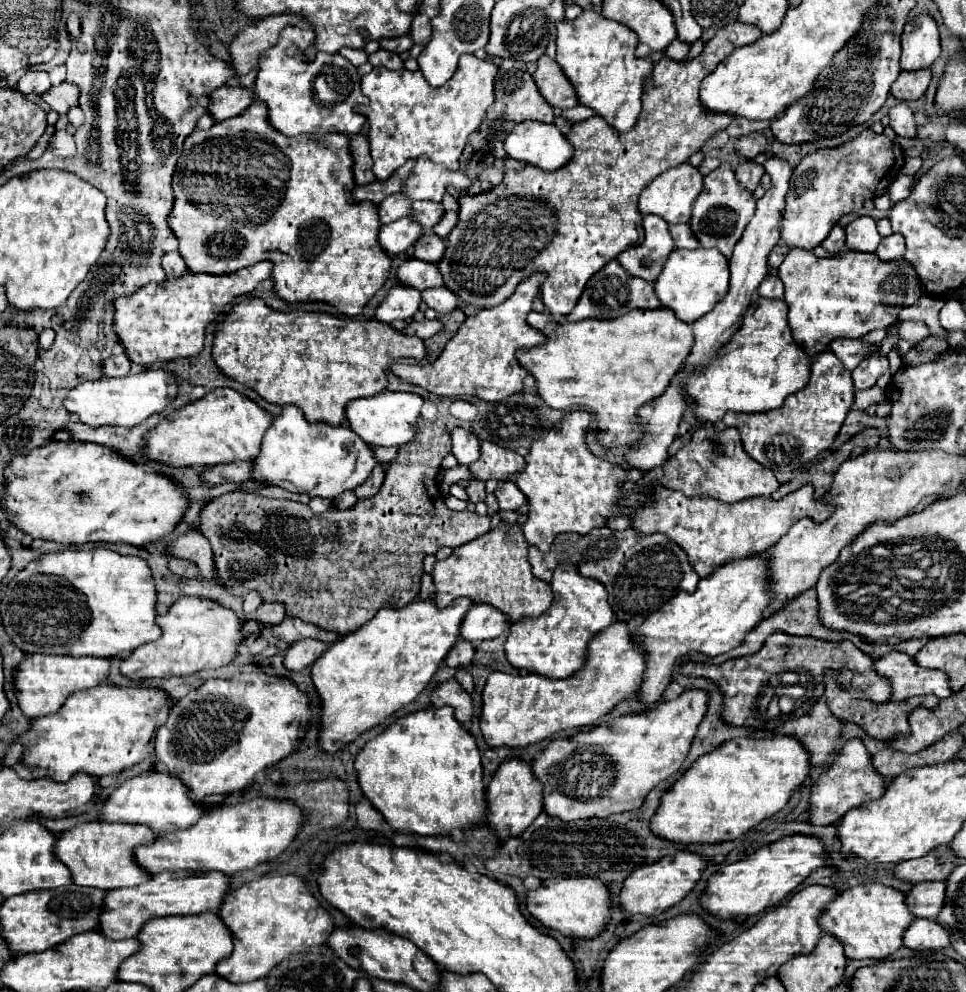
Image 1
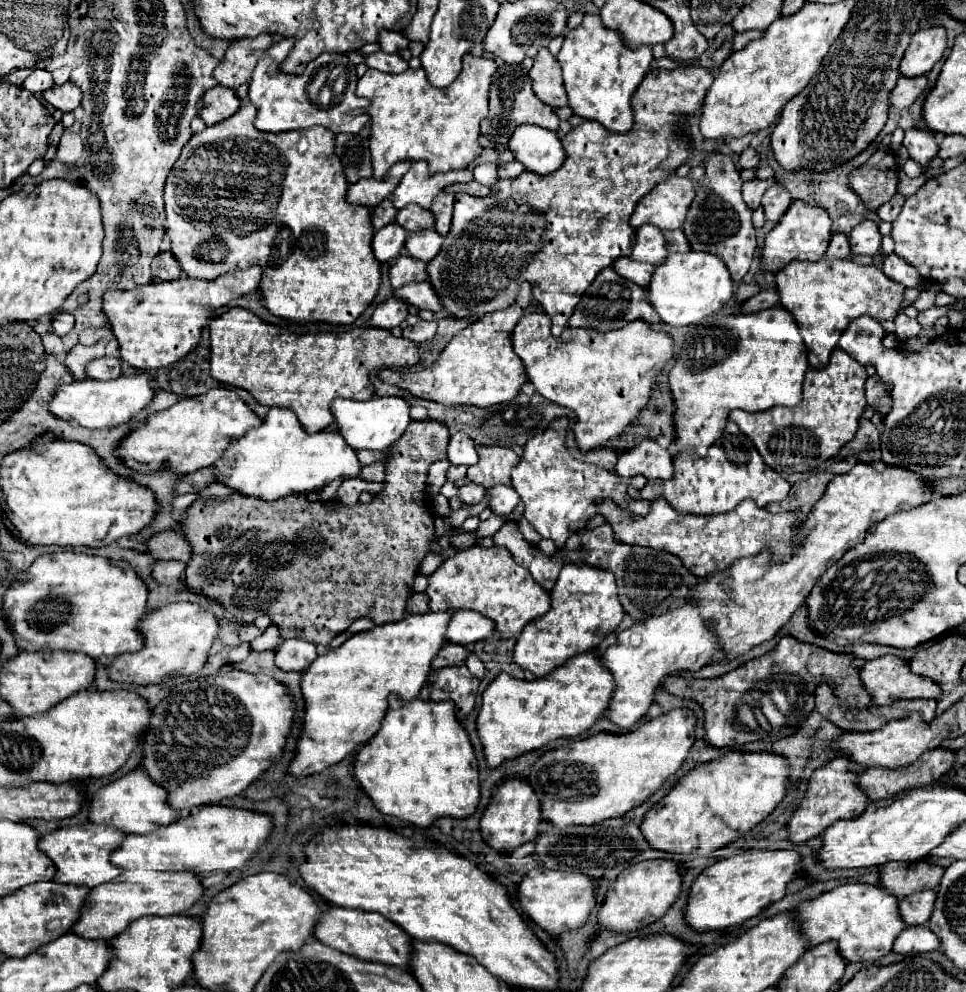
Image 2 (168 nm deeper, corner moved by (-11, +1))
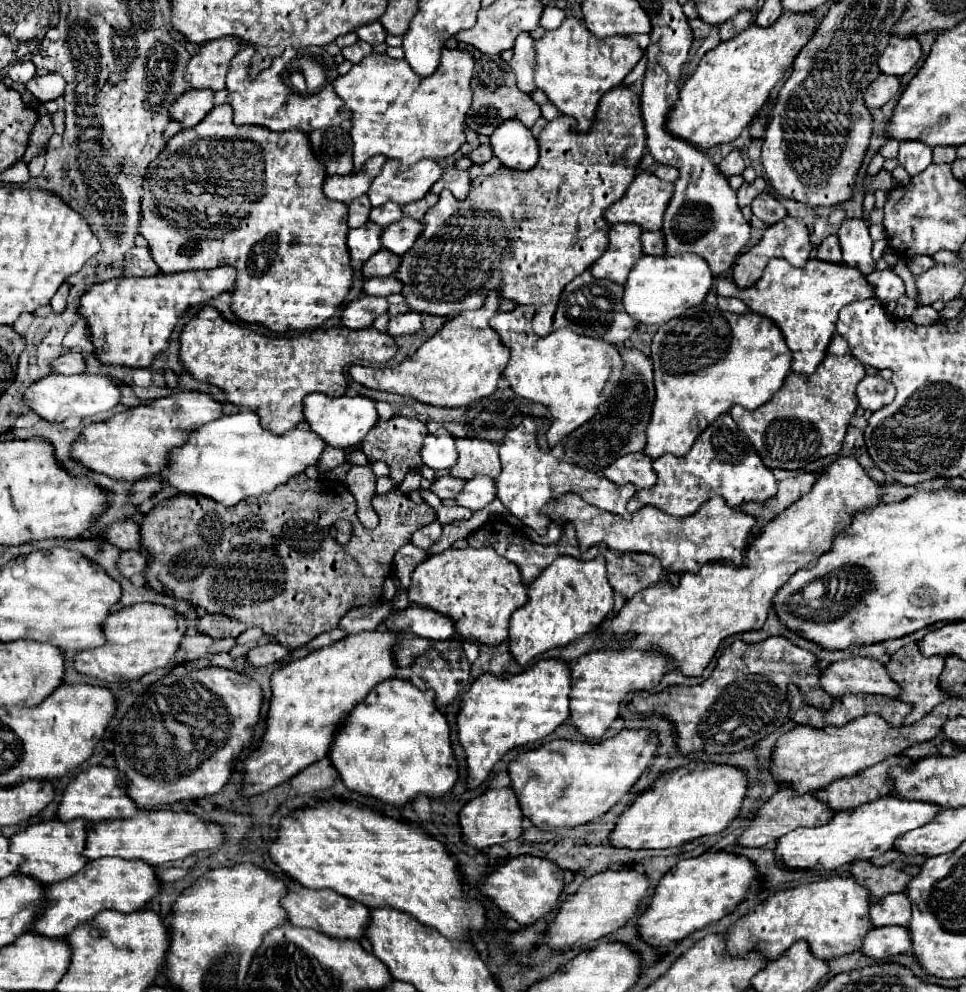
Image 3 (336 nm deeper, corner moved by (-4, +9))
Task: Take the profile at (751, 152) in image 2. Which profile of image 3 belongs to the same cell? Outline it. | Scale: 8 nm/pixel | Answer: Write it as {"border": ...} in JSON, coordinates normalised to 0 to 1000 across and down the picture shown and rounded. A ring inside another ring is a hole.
{"border":[[[759,150],[751,160],[746,160],[746,164],[742,166],[744,174],[751,176],[751,178],[757,178],[757,176],[767,176],[769,170],[771,170],[771,164],[769,164],[769,158],[767,158],[767,152],[765,150]]]}

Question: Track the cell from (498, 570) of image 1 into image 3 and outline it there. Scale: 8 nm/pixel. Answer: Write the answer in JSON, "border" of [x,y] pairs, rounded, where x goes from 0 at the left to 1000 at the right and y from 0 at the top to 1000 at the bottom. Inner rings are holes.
{"border":[[[506,551],[463,553],[432,570],[425,580],[423,606],[469,624],[475,642],[512,652],[525,644],[529,618],[546,608],[546,592],[539,588],[535,570],[523,566]]]}

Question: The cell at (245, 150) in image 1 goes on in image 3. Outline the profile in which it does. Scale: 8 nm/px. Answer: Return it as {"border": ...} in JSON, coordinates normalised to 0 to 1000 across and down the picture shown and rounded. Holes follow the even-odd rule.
{"border":[[[233,104],[233,106],[225,106],[225,108],[220,108],[218,110],[218,114],[206,124],[206,126],[202,126],[200,130],[189,130],[189,132],[185,132],[183,136],[179,136],[175,142],[173,142],[173,146],[171,146],[171,150],[169,150],[169,154],[154,166],[154,172],[152,172],[154,176],[150,178],[152,182],[150,182],[150,195],[148,197],[152,197],[152,201],[156,201],[156,203],[152,203],[150,207],[148,207],[148,211],[146,211],[146,229],[144,229],[144,235],[146,235],[146,239],[150,239],[152,241],[152,245],[154,245],[154,253],[156,253],[156,259],[158,259],[158,263],[160,263],[160,267],[165,269],[165,273],[167,275],[185,275],[185,273],[196,273],[196,271],[223,271],[223,269],[229,269],[229,267],[239,267],[239,269],[243,269],[245,271],[245,285],[243,285],[243,289],[241,289],[241,301],[239,301],[239,314],[243,316],[243,320],[247,322],[247,324],[254,324],[254,326],[266,326],[266,328],[272,328],[272,330],[276,330],[278,334],[285,334],[285,336],[293,336],[293,334],[318,334],[318,332],[324,332],[324,330],[330,330],[330,328],[334,328],[351,309],[353,309],[353,305],[355,305],[355,301],[357,301],[357,297],[361,295],[361,289],[363,289],[363,279],[365,279],[365,273],[363,273],[363,261],[361,261],[361,251],[359,251],[359,247],[357,247],[357,239],[359,239],[359,229],[357,229],[357,211],[359,211],[359,207],[355,207],[355,205],[351,205],[351,203],[343,203],[343,201],[339,201],[334,195],[332,195],[332,186],[334,186],[334,182],[336,182],[336,170],[332,170],[332,164],[324,158],[324,154],[320,154],[320,142],[318,142],[318,136],[316,134],[307,134],[307,130],[303,130],[303,132],[295,132],[295,134],[278,134],[278,130],[270,130],[270,128],[245,128],[245,126],[241,126],[241,110],[237,110],[237,104]],[[177,168],[177,184],[179,186],[187,186],[187,184],[181,184],[181,182],[198,182],[198,184],[208,184],[208,186],[212,186],[212,189],[216,189],[216,191],[212,191],[212,195],[216,193],[218,197],[225,197],[227,201],[235,201],[235,203],[252,203],[252,223],[243,223],[243,227],[241,227],[241,231],[237,233],[237,237],[233,237],[231,241],[200,241],[200,239],[192,239],[192,235],[187,235],[187,231],[179,231],[179,227],[175,227],[175,223],[171,223],[171,221],[167,221],[165,219],[165,215],[163,215],[163,207],[160,207],[160,211],[156,211],[156,207],[158,207],[158,201],[156,201],[156,193],[154,193],[154,189],[160,189],[160,186],[165,186],[167,182],[165,182],[165,170],[175,170]]]}

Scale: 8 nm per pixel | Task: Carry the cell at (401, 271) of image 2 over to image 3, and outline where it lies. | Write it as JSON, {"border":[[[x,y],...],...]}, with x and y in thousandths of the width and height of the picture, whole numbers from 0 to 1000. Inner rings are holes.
{"border":[[[401,251],[390,253],[384,261],[380,261],[374,269],[374,277],[376,279],[399,279],[399,277],[407,277],[411,273],[413,267],[413,259],[403,255]]]}

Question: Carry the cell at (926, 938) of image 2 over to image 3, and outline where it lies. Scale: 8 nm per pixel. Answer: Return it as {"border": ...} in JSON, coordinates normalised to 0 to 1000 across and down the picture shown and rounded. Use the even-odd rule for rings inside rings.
{"border":[[[912,934],[895,943],[891,961],[902,967],[916,967],[924,963],[941,963],[941,939],[937,934]]]}

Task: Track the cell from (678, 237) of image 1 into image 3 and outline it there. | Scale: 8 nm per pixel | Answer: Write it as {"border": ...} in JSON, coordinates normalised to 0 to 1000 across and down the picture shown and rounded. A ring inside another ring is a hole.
{"border":[[[666,233],[664,249],[666,249],[666,257],[686,257],[688,247],[684,247],[684,233],[676,233],[676,235]]]}

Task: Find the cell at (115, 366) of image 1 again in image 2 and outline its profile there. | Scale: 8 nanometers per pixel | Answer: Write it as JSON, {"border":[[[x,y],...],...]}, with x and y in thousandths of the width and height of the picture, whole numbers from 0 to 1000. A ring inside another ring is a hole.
{"border":[[[101,360],[89,372],[93,382],[122,382],[126,378],[126,362]]]}

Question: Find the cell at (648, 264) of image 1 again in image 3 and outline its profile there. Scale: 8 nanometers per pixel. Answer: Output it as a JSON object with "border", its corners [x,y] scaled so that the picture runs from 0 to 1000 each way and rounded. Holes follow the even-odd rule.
{"border":[[[633,227],[630,247],[626,255],[614,265],[612,277],[616,281],[628,281],[645,287],[651,271],[661,259],[666,259],[664,231],[659,231],[659,227]]]}

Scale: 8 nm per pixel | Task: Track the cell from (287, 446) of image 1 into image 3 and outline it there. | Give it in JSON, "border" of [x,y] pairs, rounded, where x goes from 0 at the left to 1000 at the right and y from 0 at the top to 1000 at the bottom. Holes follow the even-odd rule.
{"border":[[[249,412],[243,418],[231,418],[196,436],[196,443],[187,451],[177,453],[173,477],[167,475],[165,483],[187,499],[208,499],[241,511],[254,501],[283,495],[320,469],[328,469],[336,451],[320,432],[305,430],[293,439],[270,432],[266,418],[260,412]]]}

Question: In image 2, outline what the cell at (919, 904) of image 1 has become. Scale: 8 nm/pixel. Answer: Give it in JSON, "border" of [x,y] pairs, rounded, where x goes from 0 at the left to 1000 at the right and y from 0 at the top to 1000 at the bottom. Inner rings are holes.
{"border":[[[957,896],[944,900],[932,908],[932,920],[938,932],[959,932],[965,924],[965,916],[969,910],[969,898]]]}

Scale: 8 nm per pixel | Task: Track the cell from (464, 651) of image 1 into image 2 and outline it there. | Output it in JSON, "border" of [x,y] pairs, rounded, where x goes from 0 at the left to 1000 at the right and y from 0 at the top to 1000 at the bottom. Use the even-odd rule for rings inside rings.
{"border":[[[464,648],[464,650],[460,650],[460,654],[453,658],[451,666],[447,666],[447,674],[478,670],[478,668],[484,664],[484,660],[487,660],[487,656],[484,656],[480,650]]]}

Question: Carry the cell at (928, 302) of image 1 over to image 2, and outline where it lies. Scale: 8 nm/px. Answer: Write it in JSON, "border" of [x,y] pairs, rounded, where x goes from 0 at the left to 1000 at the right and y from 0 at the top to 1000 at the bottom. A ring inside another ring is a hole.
{"border":[[[965,287],[963,291],[954,293],[954,295],[950,297],[950,301],[948,301],[944,307],[946,307],[950,314],[952,314],[952,311],[963,311],[963,309],[967,309],[971,295],[975,295],[975,291],[973,291],[971,287]]]}

